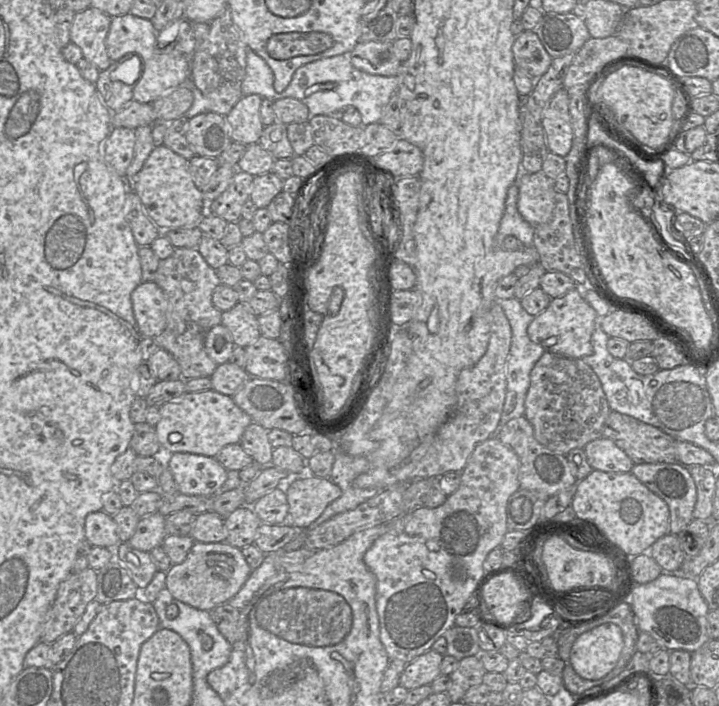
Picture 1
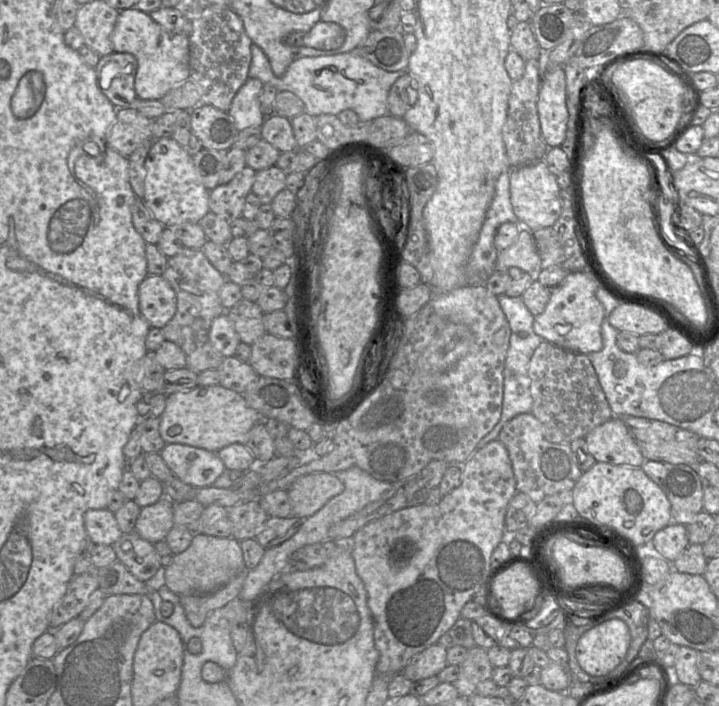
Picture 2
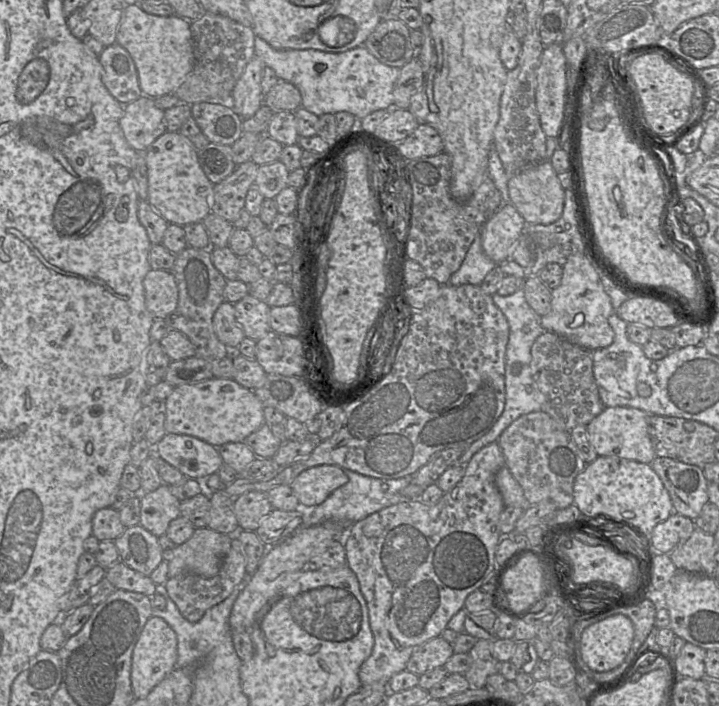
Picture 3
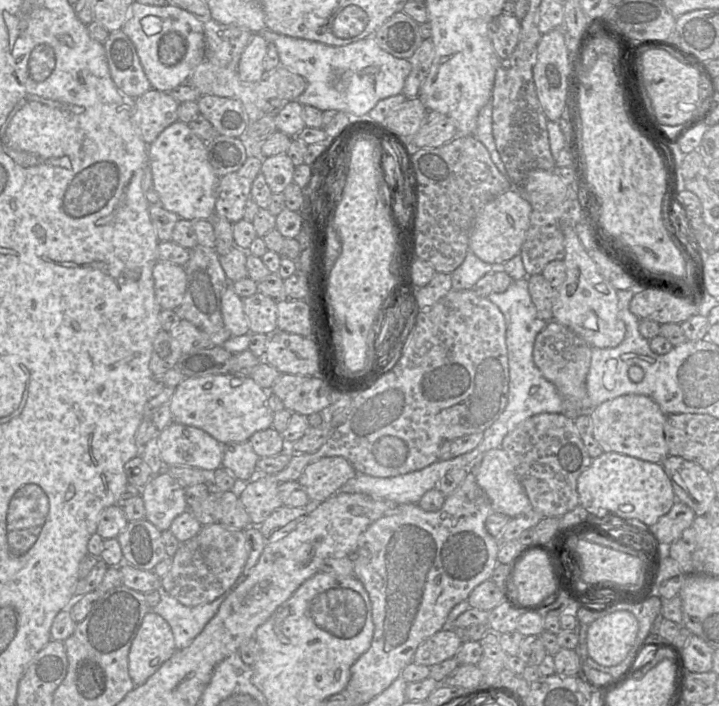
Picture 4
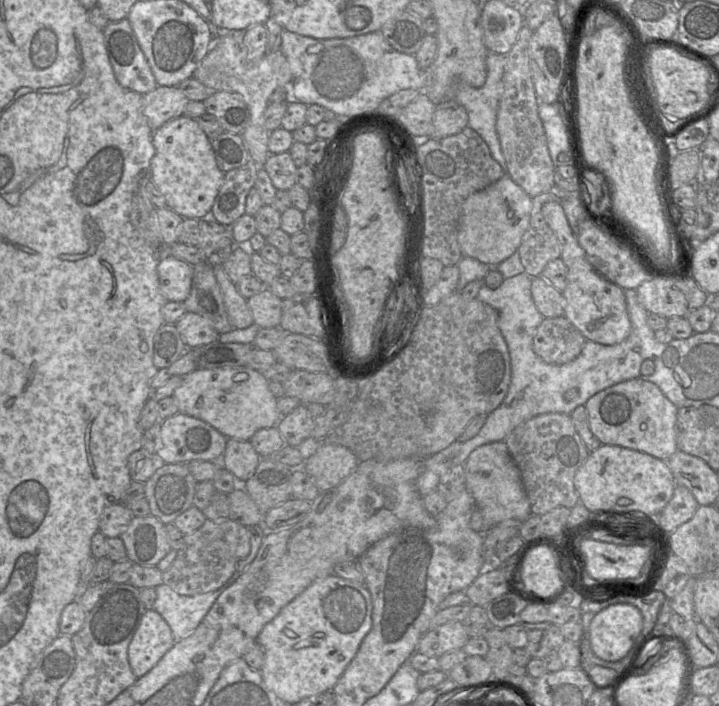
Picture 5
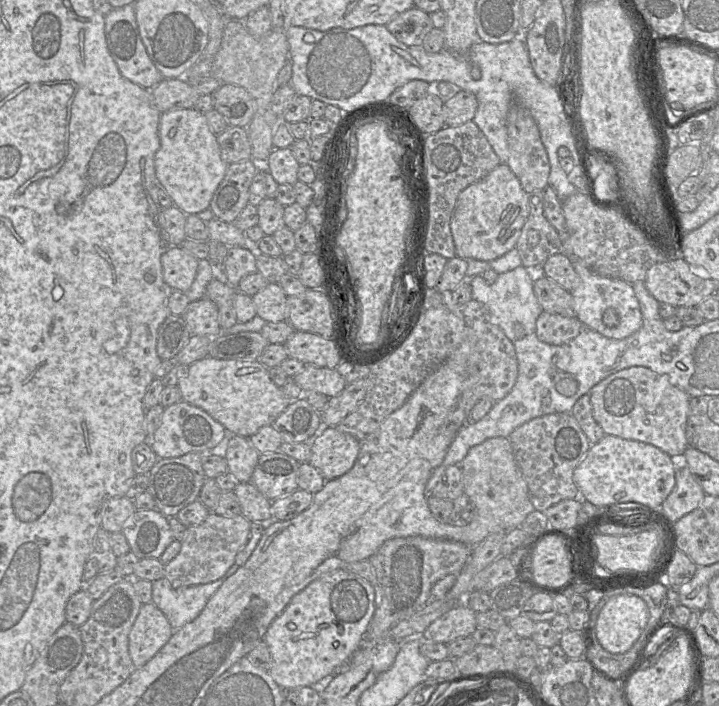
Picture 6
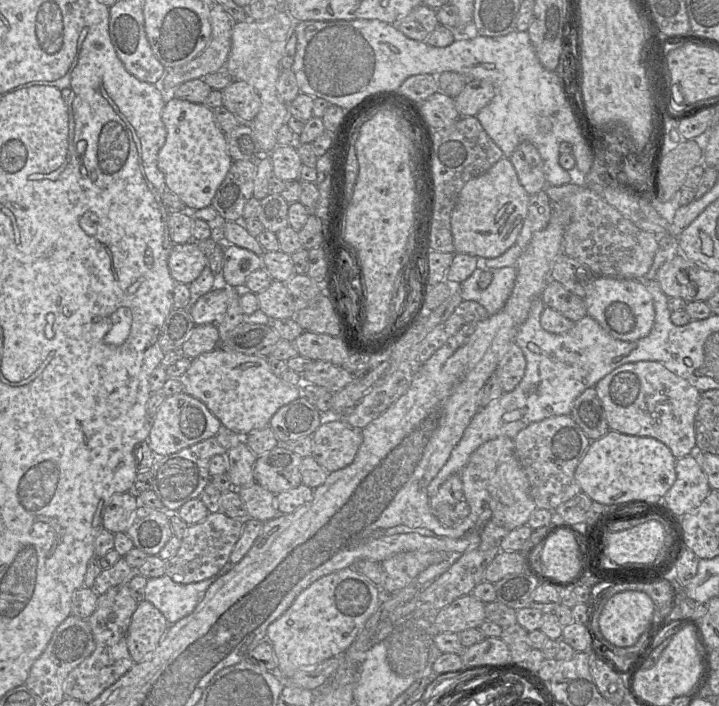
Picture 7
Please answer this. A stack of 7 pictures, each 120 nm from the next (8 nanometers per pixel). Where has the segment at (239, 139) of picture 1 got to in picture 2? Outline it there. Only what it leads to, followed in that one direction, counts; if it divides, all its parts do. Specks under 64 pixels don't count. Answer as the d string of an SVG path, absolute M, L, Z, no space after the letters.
M248 78L233 98L228 111L236 129L261 127L265 116L261 111L260 94L263 83L257 78Z

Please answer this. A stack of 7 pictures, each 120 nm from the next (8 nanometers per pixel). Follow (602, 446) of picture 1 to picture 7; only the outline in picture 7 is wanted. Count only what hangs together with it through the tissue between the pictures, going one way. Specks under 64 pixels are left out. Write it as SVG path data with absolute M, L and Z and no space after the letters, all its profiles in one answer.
M657 361L626 363L595 386L610 430L653 437L669 447L676 459L696 452L695 416L700 391Z

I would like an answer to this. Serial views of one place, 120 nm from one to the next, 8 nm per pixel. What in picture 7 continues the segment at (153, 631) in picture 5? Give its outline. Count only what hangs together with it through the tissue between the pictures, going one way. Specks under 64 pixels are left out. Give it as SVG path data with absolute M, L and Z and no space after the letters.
M138 602L127 634L130 656L135 663L147 658L159 645L170 624L150 602Z

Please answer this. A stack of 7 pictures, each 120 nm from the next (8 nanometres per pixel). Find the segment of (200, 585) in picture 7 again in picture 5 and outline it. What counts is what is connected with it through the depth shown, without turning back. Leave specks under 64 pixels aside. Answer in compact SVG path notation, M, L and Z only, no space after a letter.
M164 583L155 587L155 590L156 600L152 608L165 619L175 641L179 641L199 626L216 599L226 590L226 585L192 596L179 594Z

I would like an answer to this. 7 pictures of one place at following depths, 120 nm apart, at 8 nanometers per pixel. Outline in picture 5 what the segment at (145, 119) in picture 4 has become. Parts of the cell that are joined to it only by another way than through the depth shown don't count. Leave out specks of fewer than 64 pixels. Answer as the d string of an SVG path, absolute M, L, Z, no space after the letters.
M157 86L144 94L143 113L153 131L164 123L184 114L184 109L190 100L177 86Z

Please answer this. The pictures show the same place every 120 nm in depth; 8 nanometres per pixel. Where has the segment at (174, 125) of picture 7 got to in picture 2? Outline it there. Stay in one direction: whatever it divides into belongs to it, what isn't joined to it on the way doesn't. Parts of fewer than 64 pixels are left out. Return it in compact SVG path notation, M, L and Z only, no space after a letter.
M172 137L154 139L144 162L144 193L142 200L155 219L164 227L199 223L209 211L210 190L201 181L187 153Z

